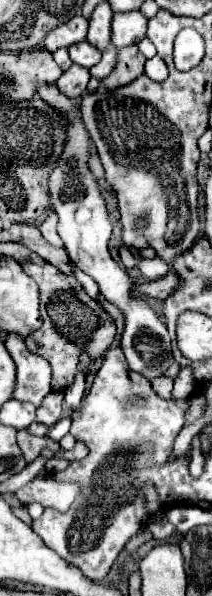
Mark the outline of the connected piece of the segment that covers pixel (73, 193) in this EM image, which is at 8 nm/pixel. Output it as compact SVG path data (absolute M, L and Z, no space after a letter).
M42 86L38 88L36 96L52 104L54 108L62 110L68 120L68 140L64 146L64 152L60 156L58 166L50 174L50 198L52 198L52 208L58 214L58 234L66 244L66 252L70 254L70 260L86 272L100 288L100 294L112 302L122 314L124 314L124 332L120 340L120 348L126 356L128 366L142 374L146 380L154 380L158 376L164 376L166 370L172 366L172 346L170 346L170 334L168 328L162 320L162 316L148 304L146 298L138 296L134 292L134 278L130 276L128 270L120 268L108 250L108 240L112 234L112 222L106 210L106 202L102 198L100 186L96 184L94 174L88 168L88 148L90 148L90 136L80 120L80 114L74 112L70 100L58 92L56 86Z

